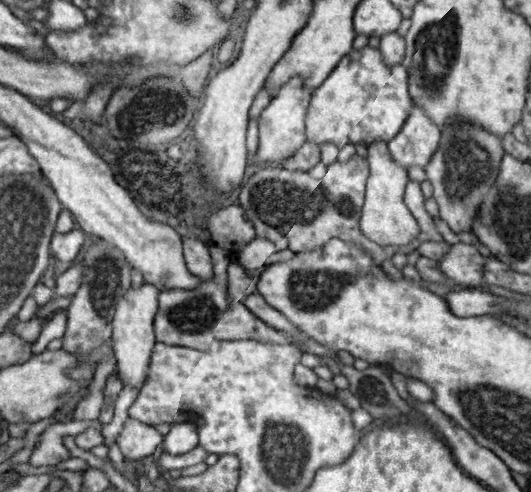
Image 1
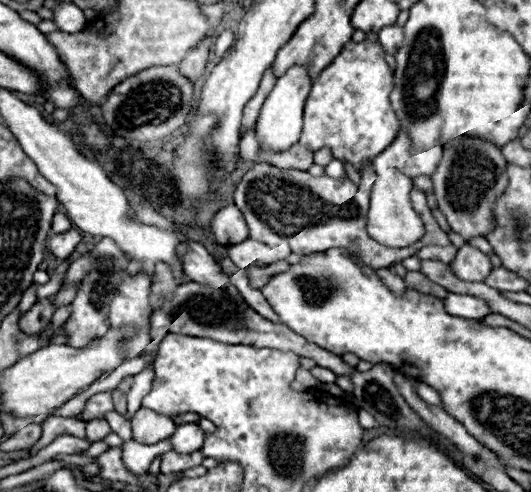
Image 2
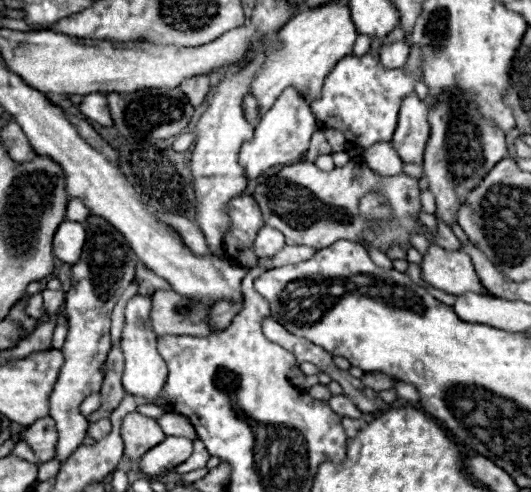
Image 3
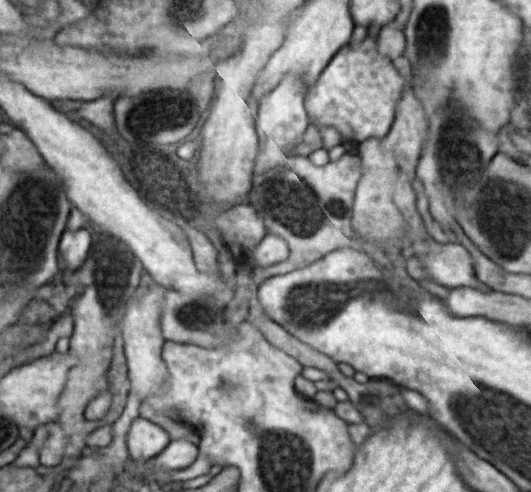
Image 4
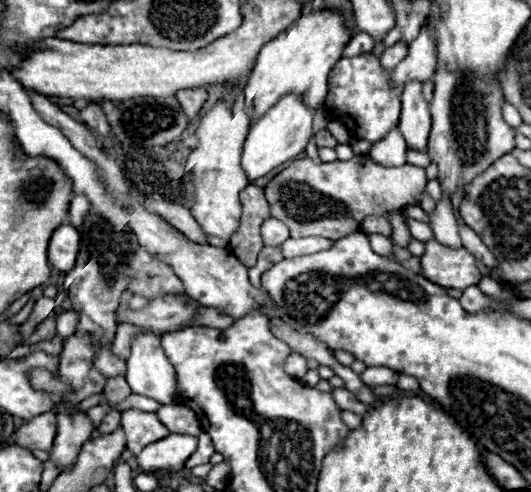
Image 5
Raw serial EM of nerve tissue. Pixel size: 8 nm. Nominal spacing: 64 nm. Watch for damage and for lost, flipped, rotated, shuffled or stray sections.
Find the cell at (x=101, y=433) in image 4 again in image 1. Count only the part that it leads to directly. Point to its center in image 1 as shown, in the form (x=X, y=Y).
(x=92, y=438)

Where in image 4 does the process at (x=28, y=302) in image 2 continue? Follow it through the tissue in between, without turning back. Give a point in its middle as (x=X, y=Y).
(x=31, y=315)

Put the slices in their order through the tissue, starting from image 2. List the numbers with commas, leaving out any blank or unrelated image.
2, 1, 4, 3, 5

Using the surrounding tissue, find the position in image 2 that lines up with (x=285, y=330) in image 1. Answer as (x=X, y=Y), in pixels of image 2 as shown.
(x=289, y=332)

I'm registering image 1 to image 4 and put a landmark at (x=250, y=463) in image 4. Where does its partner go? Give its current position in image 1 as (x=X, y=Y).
(x=249, y=450)

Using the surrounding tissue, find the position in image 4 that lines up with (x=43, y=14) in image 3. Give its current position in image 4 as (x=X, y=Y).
(x=48, y=20)

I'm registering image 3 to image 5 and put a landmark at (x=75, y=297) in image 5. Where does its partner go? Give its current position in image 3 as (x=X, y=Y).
(x=71, y=303)

